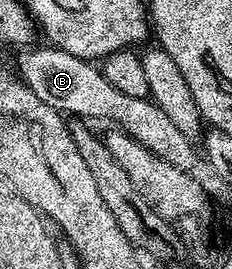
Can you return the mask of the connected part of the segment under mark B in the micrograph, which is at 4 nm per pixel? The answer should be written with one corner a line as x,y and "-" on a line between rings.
36,44
18,51
17,73
39,99
49,104
49,108
64,116
75,114
71,116
79,120
104,118
105,121
111,122
107,124
114,124
124,134
149,148
149,152
153,152
161,160
176,161
175,142
186,143
189,137
165,116
150,97
125,96
125,92
117,92
117,88
113,88
113,84
105,80
102,69
94,61
78,58
50,44
41,46

